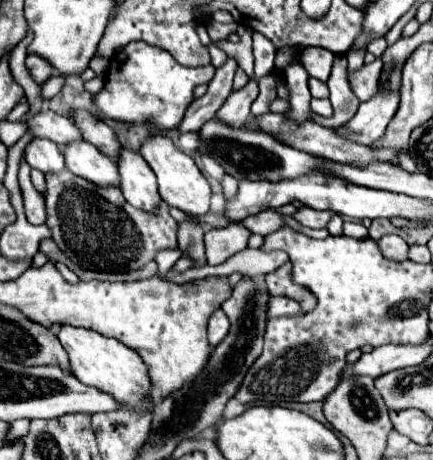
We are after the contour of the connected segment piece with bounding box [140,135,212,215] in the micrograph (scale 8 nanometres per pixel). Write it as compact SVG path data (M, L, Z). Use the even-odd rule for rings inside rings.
M152 135L152 137L144 139L142 145L140 145L140 155L146 159L150 169L154 171L154 175L158 179L158 193L170 207L178 207L180 211L184 211L188 215L204 215L204 213L208 213L208 209L210 209L210 193L212 191L210 191L210 185L208 185L206 177L200 173L200 169L196 167L192 157L182 153L164 135Z

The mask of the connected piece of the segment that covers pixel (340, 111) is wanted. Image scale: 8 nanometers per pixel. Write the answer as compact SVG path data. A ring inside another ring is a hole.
M336 55L332 75L328 79L328 89L330 89L330 101L332 101L334 115L328 117L328 119L322 117L320 125L324 125L324 127L346 125L346 121L350 121L350 117L354 117L354 113L357 112L360 105L354 91L350 89L346 65L348 65L346 55Z

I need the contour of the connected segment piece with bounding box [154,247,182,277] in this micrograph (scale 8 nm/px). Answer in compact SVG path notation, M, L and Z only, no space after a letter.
M174 247L174 249L162 249L156 253L154 261L158 263L158 269L160 269L160 277L166 275L166 271L182 257L182 249L180 247Z

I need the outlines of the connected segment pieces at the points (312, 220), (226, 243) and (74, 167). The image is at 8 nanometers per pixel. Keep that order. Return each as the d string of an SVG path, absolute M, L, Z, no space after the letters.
M300 207L292 217L304 227L322 229L322 227L326 227L326 223L330 221L332 215L334 213L330 213L330 211L316 211L316 209L310 209L310 207Z
M228 225L222 229L210 229L204 235L206 243L206 259L208 265L220 265L238 251L248 247L252 231L246 229L244 225Z
M74 141L74 145L64 145L62 155L66 167L72 173L92 181L94 185L108 187L108 185L118 185L120 181L116 163L86 141Z

